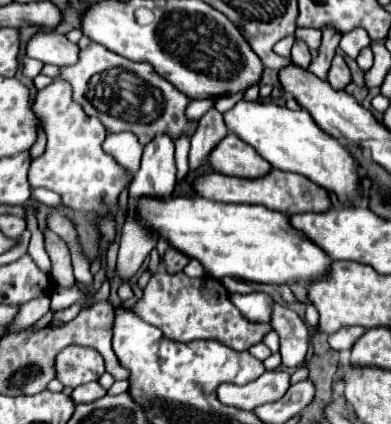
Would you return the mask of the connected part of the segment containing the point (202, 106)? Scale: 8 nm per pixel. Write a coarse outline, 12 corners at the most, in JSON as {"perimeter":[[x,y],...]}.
{"perimeter":[[192,100],[186,106],[188,120],[200,120],[214,100]]}

